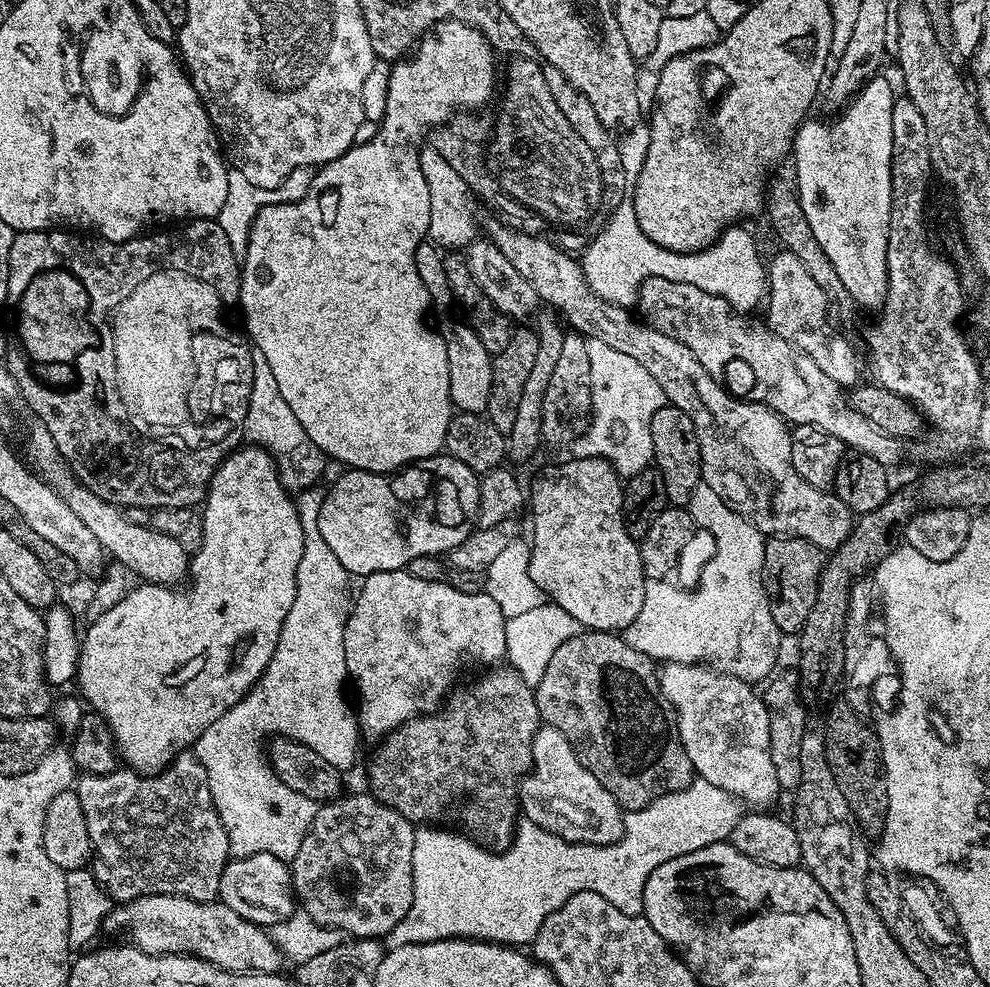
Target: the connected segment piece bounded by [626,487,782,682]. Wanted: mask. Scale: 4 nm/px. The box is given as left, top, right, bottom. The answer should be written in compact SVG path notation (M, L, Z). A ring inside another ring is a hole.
M710 487L700 488L693 490L692 497L686 503L686 509L695 520L697 529L710 532L717 540L717 552L702 570L700 583L691 590L685 590L666 580L648 580L644 585L643 613L638 618L634 618L634 622L626 630L626 639L634 650L646 654L656 662L677 664L703 662L713 669L725 672L728 676L757 682L756 680L762 679L775 666L776 655L780 652L780 639L782 639L780 627L776 624L774 604L768 601L770 593L764 586L766 536L749 520L745 520L715 490Z

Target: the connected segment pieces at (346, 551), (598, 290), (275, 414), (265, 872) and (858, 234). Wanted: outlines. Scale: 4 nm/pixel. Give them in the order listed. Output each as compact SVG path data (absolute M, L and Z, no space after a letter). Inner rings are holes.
M447 454L418 460L393 474L349 469L327 489L332 500L344 500L344 508L322 508L318 522L319 533L337 555L343 568L353 577L401 571L420 555L445 555L471 537L480 513L480 481L479 475L464 462ZM404 488L420 488L420 494L424 496L418 500L400 500L400 492L404 492Z
M624 198L616 213L605 222L604 229L589 242L582 255L582 267L592 293L610 304L635 305L640 287L650 278L692 283L707 294L724 298L741 314L755 313L766 296L766 264L763 259L760 261L756 240L744 226L725 228L717 240L701 252L666 250L642 234L631 198Z
M257 351L252 352L248 409L244 415L242 436L249 445L259 446L270 453L276 462L282 486L288 489L289 493L299 494L305 488L321 483L326 463L325 454L322 450L318 450L318 446L314 446L310 434L302 430L302 422L294 418L294 410L286 406L274 382L270 366L266 366L266 358L262 358L262 354Z
M265 852L229 859L222 870L218 900L252 924L271 926L280 923L294 911L292 869L285 861L274 858L274 854Z
M877 74L848 101L846 107L839 113L837 120L832 120L829 124L823 124L820 120L805 119L796 131L796 141L792 143L790 153L790 161L796 167L796 180L794 179L794 187L796 196L800 199L802 206L802 214L806 214L806 222L810 222L810 230L814 232L814 238L818 242L818 246L822 246L822 250L826 254L826 258L830 258L830 266L834 266L838 278L842 278L842 286L846 286L846 290L850 290L850 298L854 298L854 302L861 309L873 308L879 310L884 306L884 299L888 293L888 267L886 266L886 254L888 253L888 243L890 242L890 218L892 217L892 151L894 150L894 130L890 126L892 115L894 114L894 102L897 93L892 92L892 84L888 80L883 80L883 75Z

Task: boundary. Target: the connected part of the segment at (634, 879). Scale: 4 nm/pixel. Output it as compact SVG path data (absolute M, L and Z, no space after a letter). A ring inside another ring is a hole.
M696 778L687 788L667 792L644 808L629 811L624 818L624 836L613 844L572 844L525 819L517 823L511 844L503 850L486 849L459 831L447 832L444 828L436 828L440 826L417 827L412 851L412 905L394 930L382 937L382 943L388 950L449 938L528 946L538 930L542 930L546 917L579 892L602 894L602 898L618 906L618 910L631 916L641 915L644 911L644 883L650 874L654 874L662 862L727 841L742 815L739 806L737 797Z

